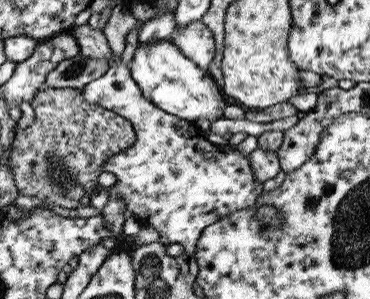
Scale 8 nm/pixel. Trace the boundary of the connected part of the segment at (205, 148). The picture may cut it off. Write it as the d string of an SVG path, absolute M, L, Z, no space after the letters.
M122 64L109 67L99 79L90 81L81 91L87 102L102 106L103 109L117 113L134 123L135 134L138 135L135 144L125 152L111 156L107 165L103 165L103 172L111 173L117 179L114 186L105 190L109 192L110 197L123 198L127 204L126 208L134 213L133 216L142 227L151 226L159 231L162 245L179 244L183 246L185 253L193 254L207 227L221 220L229 212L253 206L261 195L263 183L255 180L255 171L249 155L237 153L237 146L230 144L213 145L205 135L201 135L199 127L195 127L195 121L183 120L159 109L142 93L142 88L134 80L129 66Z

